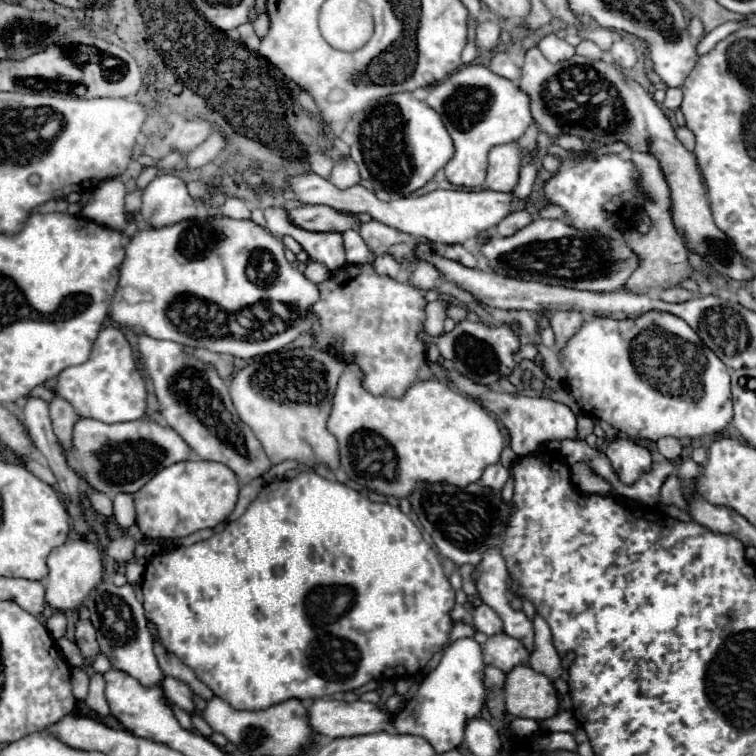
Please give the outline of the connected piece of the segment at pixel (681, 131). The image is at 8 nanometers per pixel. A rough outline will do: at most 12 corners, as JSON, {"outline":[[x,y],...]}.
{"outline":[[686,126],[674,134],[688,150],[694,148],[694,134]]}

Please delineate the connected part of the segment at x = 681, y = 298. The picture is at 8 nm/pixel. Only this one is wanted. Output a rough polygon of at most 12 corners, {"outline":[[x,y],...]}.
{"outline":[[680,286],[660,294],[664,302],[686,302],[694,294]]}

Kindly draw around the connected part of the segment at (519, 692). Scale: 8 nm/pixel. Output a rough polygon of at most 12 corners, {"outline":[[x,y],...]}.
{"outline":[[530,666],[506,674],[506,712],[548,720],[558,712],[550,678]]}

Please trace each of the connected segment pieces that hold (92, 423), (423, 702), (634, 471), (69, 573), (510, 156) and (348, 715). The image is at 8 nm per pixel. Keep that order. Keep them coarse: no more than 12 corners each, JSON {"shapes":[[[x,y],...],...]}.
{"shapes":[[[154,420],[74,424],[70,468],[114,498],[190,446]],[[456,640],[394,716],[398,734],[458,748],[484,706],[482,648]],[[614,438],[604,454],[624,484],[652,468],[648,448]],[[68,540],[48,556],[46,604],[76,610],[102,580],[98,546]],[[510,142],[488,154],[484,188],[512,192],[520,172],[520,148]],[[320,698],[312,730],[328,738],[372,734],[390,724],[376,704]]]}

